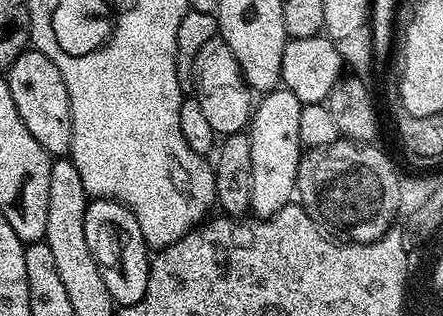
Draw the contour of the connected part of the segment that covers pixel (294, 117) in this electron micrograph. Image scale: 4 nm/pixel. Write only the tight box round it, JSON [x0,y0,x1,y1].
[248,85,304,219]

